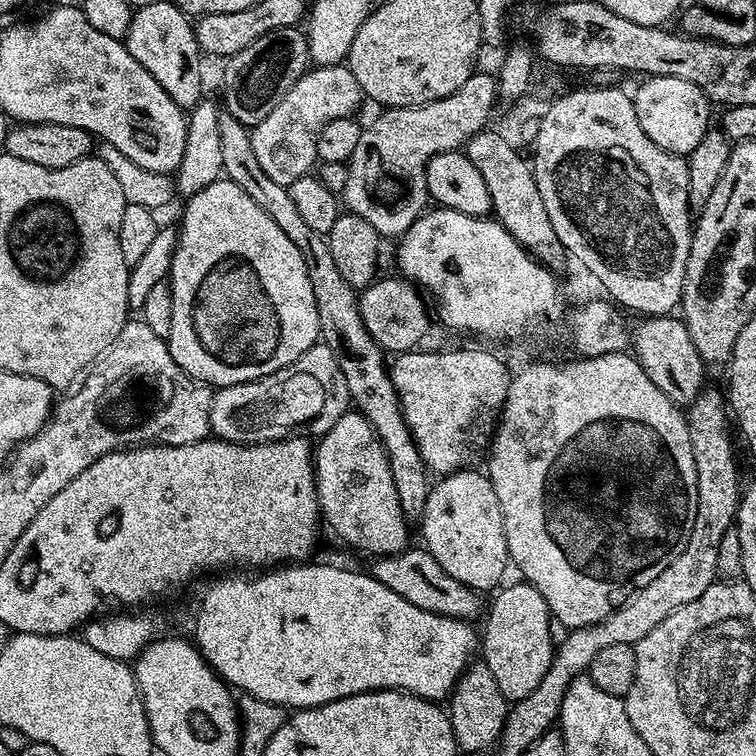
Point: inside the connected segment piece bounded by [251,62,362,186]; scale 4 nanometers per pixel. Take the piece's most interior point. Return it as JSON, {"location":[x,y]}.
{"location":[285,142]}

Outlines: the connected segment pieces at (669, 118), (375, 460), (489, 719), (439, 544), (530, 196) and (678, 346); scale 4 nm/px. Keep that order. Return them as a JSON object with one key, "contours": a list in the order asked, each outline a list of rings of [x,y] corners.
{"contours":[[[[650,76],[639,82],[641,84],[632,96],[638,126],[642,126],[642,130],[646,130],[646,138],[662,146],[662,150],[676,156],[688,157],[694,146],[698,146],[698,142],[702,142],[704,135],[710,131],[711,124],[708,123],[712,120],[713,105],[708,95],[698,90],[694,82],[686,82],[686,78]]],[[[349,410],[342,418],[338,418],[338,422],[334,422],[334,426],[330,426],[328,432],[319,437],[314,448],[314,471],[316,497],[320,499],[320,510],[327,527],[329,524],[346,543],[353,544],[360,552],[369,552],[369,557],[372,558],[395,556],[397,552],[404,551],[409,543],[409,525],[400,513],[398,494],[394,490],[394,478],[390,474],[390,462],[379,438],[364,416],[355,410]]],[[[482,660],[473,661],[464,669],[463,675],[456,681],[448,698],[448,713],[451,729],[454,730],[455,742],[459,751],[472,754],[489,751],[498,741],[505,718],[508,716],[510,702],[505,698],[488,665]]],[[[480,470],[450,472],[437,479],[426,498],[426,510],[424,517],[418,521],[418,528],[424,531],[422,544],[432,555],[434,562],[438,562],[438,566],[442,566],[442,570],[446,570],[450,578],[458,578],[462,586],[470,586],[484,594],[487,593],[487,588],[495,589],[501,583],[499,580],[503,578],[504,571],[510,568],[510,557],[498,494],[494,494],[494,486],[487,475],[483,471],[476,471]]],[[[485,130],[471,136],[466,145],[470,162],[478,166],[482,179],[486,182],[486,190],[490,190],[490,202],[495,219],[521,244],[541,265],[553,270],[560,270],[566,261],[566,253],[562,242],[558,242],[558,234],[554,234],[554,226],[550,223],[550,214],[546,214],[546,206],[542,203],[542,194],[538,194],[538,182],[532,173],[531,163],[519,152],[515,143],[511,144],[500,132]]],[[[669,314],[637,319],[638,322],[634,324],[634,331],[630,336],[630,348],[642,370],[646,370],[646,378],[650,378],[650,382],[654,382],[654,386],[658,386],[658,390],[662,390],[662,394],[670,398],[670,402],[687,406],[693,404],[698,394],[706,387],[706,365],[695,349],[684,320],[675,320],[674,317],[675,315]]]]}

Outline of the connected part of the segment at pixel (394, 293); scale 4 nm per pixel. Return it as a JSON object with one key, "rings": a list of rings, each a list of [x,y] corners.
{"rings":[[[388,276],[385,280],[383,278],[373,280],[359,293],[358,299],[362,322],[370,338],[374,338],[374,342],[379,348],[383,348],[385,353],[399,354],[413,351],[419,345],[416,343],[427,334],[430,308],[429,305],[428,308],[424,305],[425,297],[417,285],[393,276]]]}

